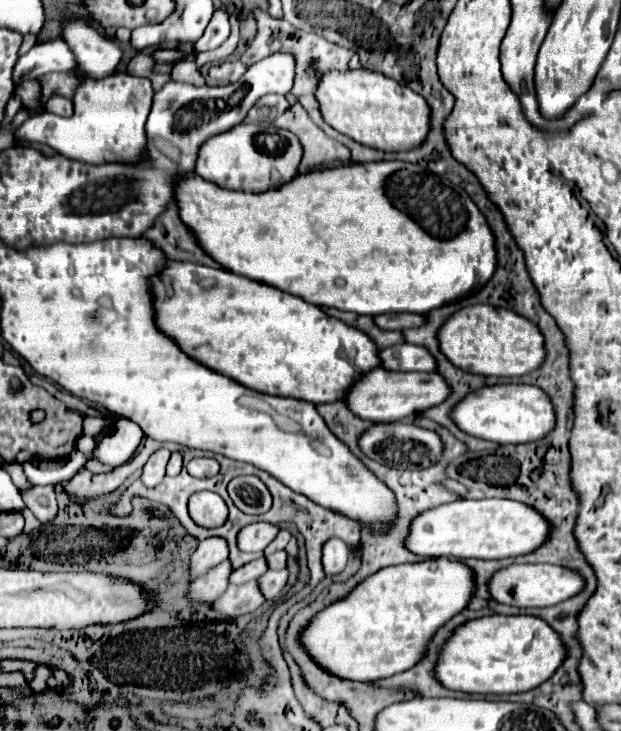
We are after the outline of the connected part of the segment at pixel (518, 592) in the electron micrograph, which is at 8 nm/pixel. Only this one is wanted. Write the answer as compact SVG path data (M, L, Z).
M510 565L500 569L490 581L490 595L494 601L514 605L514 607L552 607L578 595L586 587L584 579L576 575L576 571L568 571L568 567L556 565Z

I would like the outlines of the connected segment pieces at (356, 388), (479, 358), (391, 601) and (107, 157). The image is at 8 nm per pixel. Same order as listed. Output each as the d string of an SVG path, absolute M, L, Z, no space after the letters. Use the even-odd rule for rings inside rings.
M374 369L364 379L352 385L352 391L346 397L346 403L354 415L374 423L394 423L404 417L418 415L430 407L444 403L452 395L452 387L438 373L396 373Z
M470 305L456 311L438 333L442 353L460 369L484 377L522 377L544 363L544 335L530 319L492 305Z
M446 557L384 567L362 581L346 599L320 611L302 633L308 653L332 675L378 681L412 669L426 655L436 631L462 613L476 591L474 571Z
M114 73L106 79L86 79L76 89L74 115L68 117L68 123L36 123L34 115L14 131L14 137L20 143L44 143L68 159L92 165L136 161L146 145L144 123L150 113L152 95L152 83L146 77Z

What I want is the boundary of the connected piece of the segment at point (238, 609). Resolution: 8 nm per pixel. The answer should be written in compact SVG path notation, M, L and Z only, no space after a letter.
M248 581L244 585L230 585L222 597L214 601L214 607L220 609L222 615L238 617L246 613L254 613L266 597L260 591L258 581Z

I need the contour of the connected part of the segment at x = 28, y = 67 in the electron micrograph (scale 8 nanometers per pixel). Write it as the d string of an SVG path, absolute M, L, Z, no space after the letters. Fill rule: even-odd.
M50 39L36 43L26 55L22 55L14 69L14 81L40 77L50 71L74 71L76 61L70 47L62 39Z

